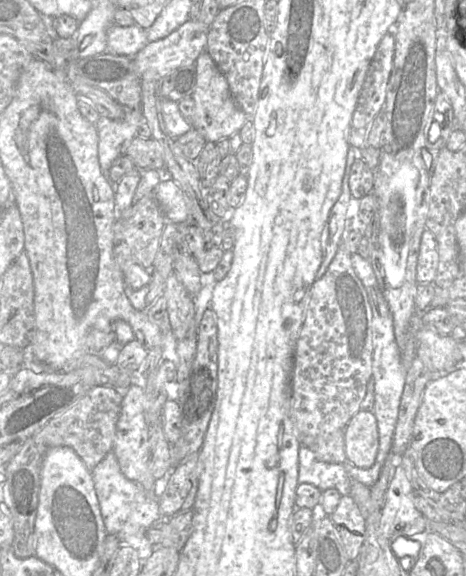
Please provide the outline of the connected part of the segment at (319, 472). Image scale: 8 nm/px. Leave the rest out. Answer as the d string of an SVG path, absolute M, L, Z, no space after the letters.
M300 444L298 451L298 483L309 483L321 491L334 488L343 496L350 496L351 478L345 465L316 458L313 451Z

